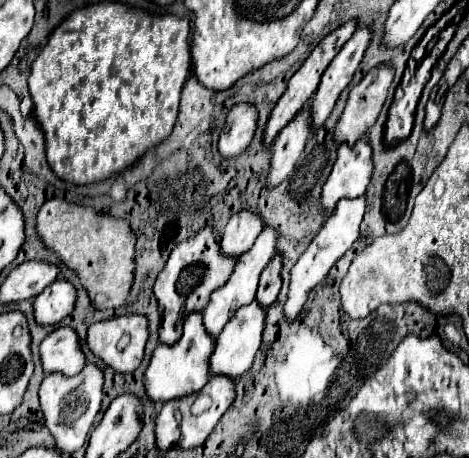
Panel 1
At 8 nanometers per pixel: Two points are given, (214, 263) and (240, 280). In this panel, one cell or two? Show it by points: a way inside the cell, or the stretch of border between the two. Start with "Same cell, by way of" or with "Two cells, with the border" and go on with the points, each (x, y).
Two cells, with the border (202, 311), (210, 302), (210, 296), (218, 288), (226, 284), (228, 278), (230, 278), (236, 265), (236, 258)

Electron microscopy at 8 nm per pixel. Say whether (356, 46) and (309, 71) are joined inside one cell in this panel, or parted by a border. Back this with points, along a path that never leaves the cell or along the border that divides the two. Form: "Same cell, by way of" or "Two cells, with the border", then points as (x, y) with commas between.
Two cells, with the border (310, 104), (315, 94), (315, 89), (318, 89), (322, 74), (359, 27)

